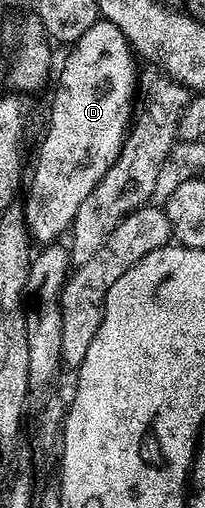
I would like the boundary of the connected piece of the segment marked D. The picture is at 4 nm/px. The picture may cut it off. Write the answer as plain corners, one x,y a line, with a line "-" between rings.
98,22
77,40
64,69
60,72
60,85
52,100
52,113
48,116
48,129
36,156
36,169
32,172
32,185
28,197
22,203
22,215
28,225
28,235
40,246
49,245
61,239
60,234
71,227
78,214
78,206
86,202
86,194
98,186
106,170
116,161
124,137
128,134
134,115
134,83
137,81
138,65
132,61
134,49
118,26
109,22

